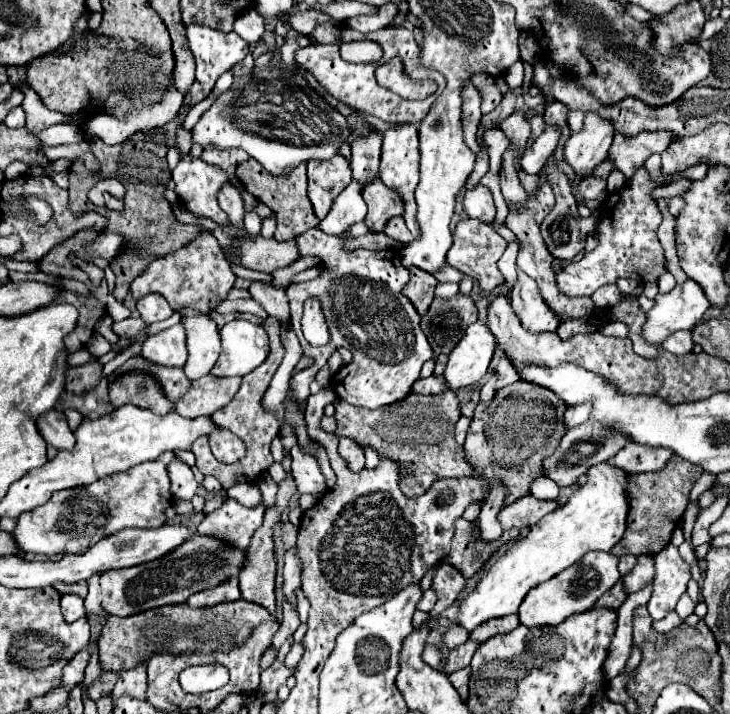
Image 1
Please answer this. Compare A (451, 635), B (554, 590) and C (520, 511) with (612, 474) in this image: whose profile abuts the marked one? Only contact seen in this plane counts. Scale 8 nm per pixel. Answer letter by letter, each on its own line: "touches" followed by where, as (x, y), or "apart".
A: touches (462, 627)
B: touches (558, 573)
C: touches (545, 515)

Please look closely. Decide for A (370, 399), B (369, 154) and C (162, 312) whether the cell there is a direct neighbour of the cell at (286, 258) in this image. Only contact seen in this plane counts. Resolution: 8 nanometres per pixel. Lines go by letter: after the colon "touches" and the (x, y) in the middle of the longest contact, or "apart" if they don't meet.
A: touches (298, 248)
B: apart
C: apart

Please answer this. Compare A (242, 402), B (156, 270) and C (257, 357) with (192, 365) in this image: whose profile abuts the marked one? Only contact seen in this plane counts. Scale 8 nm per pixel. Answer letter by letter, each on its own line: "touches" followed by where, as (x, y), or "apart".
A: apart
B: touches (193, 309)
C: touches (220, 350)

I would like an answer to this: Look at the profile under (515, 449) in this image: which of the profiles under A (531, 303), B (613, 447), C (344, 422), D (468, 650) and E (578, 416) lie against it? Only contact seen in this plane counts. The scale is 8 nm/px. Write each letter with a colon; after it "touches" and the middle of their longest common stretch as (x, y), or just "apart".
A: apart
B: touches (552, 452)
C: touches (470, 462)
D: apart
E: touches (562, 419)

